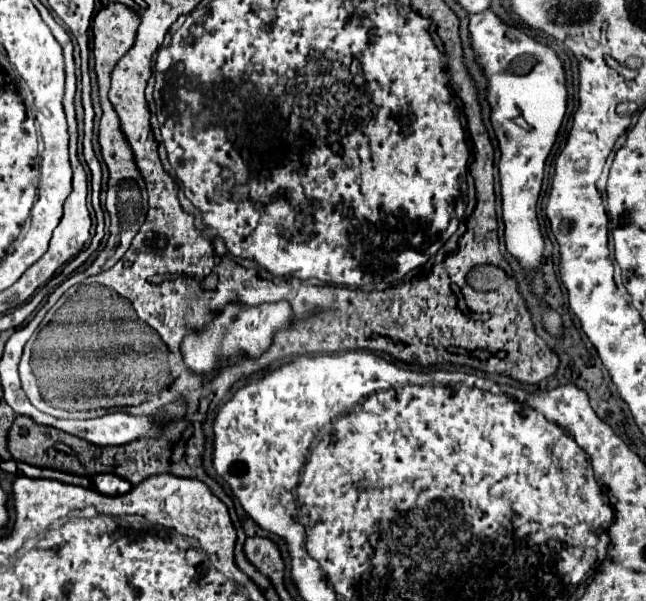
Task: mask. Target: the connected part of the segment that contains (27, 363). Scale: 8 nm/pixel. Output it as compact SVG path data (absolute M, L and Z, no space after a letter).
M32 337L25 345L18 367L22 389L33 405L34 403L46 403L42 399L42 393L38 391L38 379L36 379L36 375L34 375L31 367L32 345L34 340L34 337Z

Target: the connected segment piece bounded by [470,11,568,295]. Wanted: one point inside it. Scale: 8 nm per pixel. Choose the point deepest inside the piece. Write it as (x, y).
(525, 77)

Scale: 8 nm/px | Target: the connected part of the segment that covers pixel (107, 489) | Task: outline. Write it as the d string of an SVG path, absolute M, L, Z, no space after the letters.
M96 475L94 477L94 487L102 495L124 495L132 489L132 483L116 477L116 475Z

